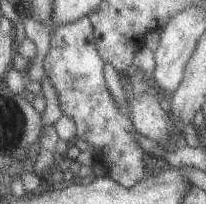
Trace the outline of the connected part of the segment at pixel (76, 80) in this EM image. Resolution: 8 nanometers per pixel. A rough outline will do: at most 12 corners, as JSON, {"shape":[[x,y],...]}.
{"shape":[[90,16],[55,26],[45,68],[106,175],[145,176]]}

